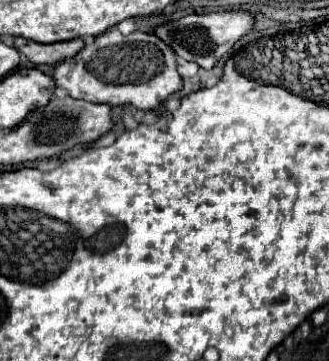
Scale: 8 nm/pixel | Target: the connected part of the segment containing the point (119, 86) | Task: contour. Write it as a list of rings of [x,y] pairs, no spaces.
[[[108,30],[94,38],[94,42],[88,42],[74,58],[64,60],[56,72],[56,86],[68,90],[72,98],[82,98],[88,102],[98,104],[110,104],[110,106],[134,106],[138,110],[156,110],[170,94],[182,90],[182,76],[178,74],[178,56],[174,56],[174,50],[166,46],[156,34],[146,32],[132,32],[132,34],[120,34],[120,30]]]

